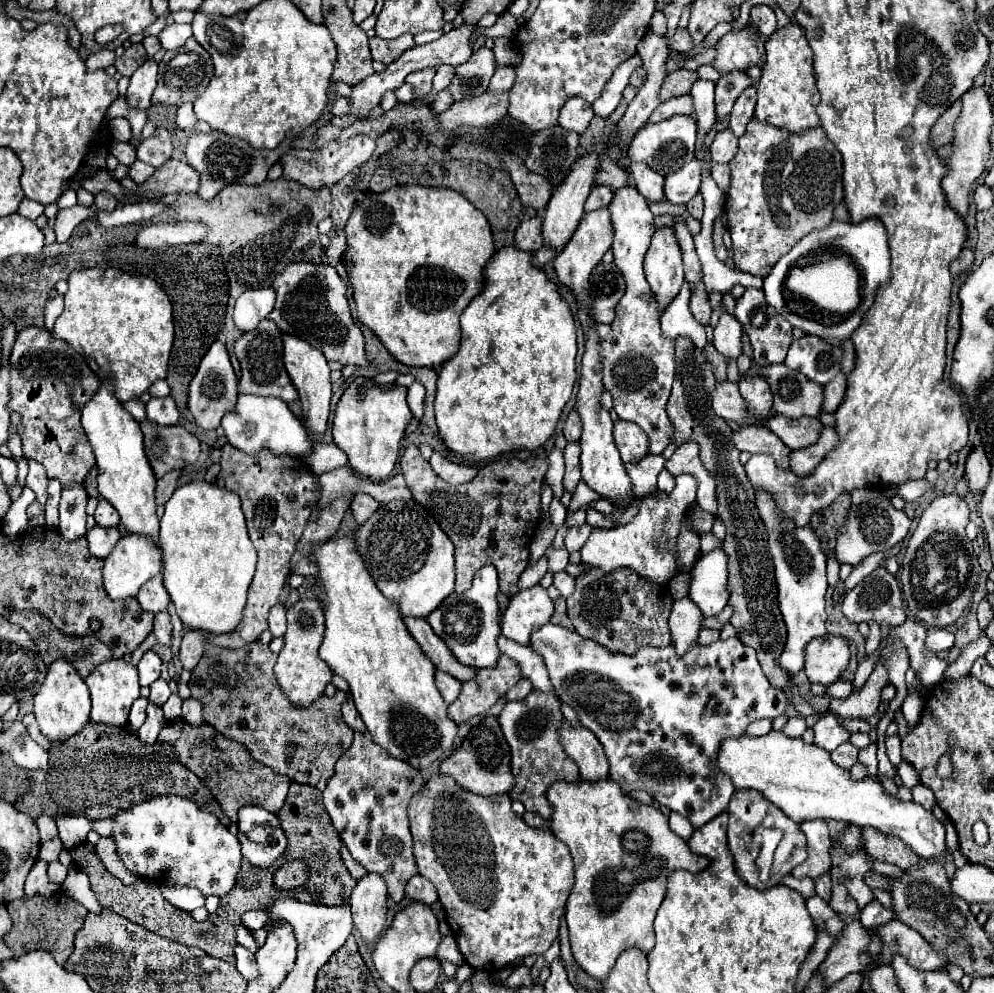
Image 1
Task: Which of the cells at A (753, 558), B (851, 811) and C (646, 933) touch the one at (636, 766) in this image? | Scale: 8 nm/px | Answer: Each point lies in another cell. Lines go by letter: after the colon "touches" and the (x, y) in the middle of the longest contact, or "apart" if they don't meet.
A: touches (760, 664)
B: touches (717, 760)
C: touches (618, 784)

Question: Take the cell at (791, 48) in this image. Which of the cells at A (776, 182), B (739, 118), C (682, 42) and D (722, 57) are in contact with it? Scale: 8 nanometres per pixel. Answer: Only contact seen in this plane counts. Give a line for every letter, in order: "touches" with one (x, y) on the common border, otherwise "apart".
A: touches (784, 128)
B: touches (755, 100)
C: apart
D: touches (763, 52)

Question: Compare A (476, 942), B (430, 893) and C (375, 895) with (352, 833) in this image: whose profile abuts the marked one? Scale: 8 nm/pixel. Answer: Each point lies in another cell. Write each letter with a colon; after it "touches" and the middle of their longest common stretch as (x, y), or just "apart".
A: touches (410, 830)
B: touches (406, 884)
C: touches (382, 879)

